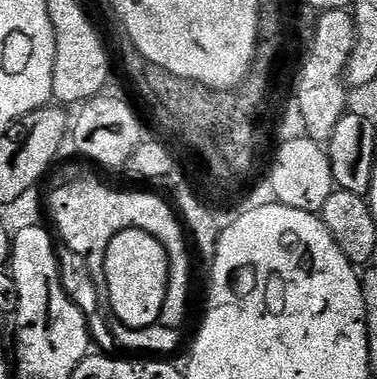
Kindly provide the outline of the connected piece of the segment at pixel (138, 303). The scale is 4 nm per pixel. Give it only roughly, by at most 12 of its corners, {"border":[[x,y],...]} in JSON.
{"border":[[153,234],[107,244],[102,283],[125,327],[159,323],[167,255]]}

